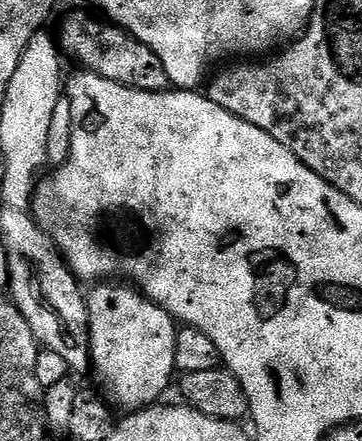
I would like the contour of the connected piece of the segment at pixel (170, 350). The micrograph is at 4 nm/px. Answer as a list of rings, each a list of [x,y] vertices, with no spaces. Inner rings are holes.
[[[101,282],[94,292],[88,293],[89,301],[89,352],[93,368],[99,379],[105,383],[104,391],[108,399],[118,409],[140,410],[156,405],[161,395],[169,388],[177,367],[175,366],[175,338],[177,337],[178,321],[170,316],[153,300],[149,300],[144,292],[125,282]]]

